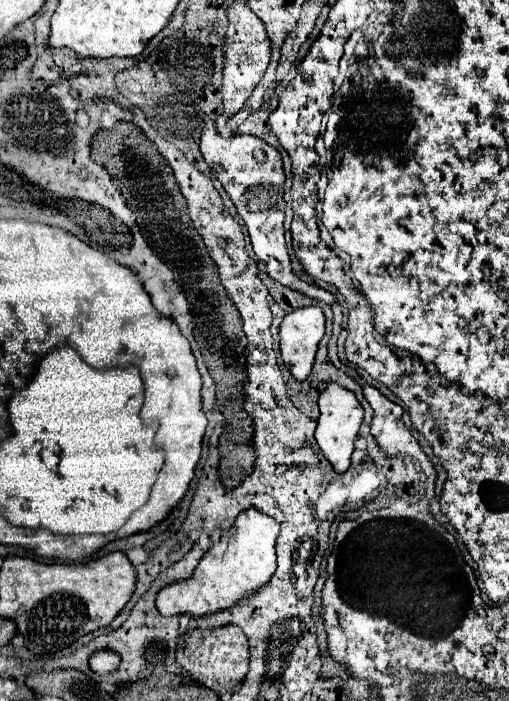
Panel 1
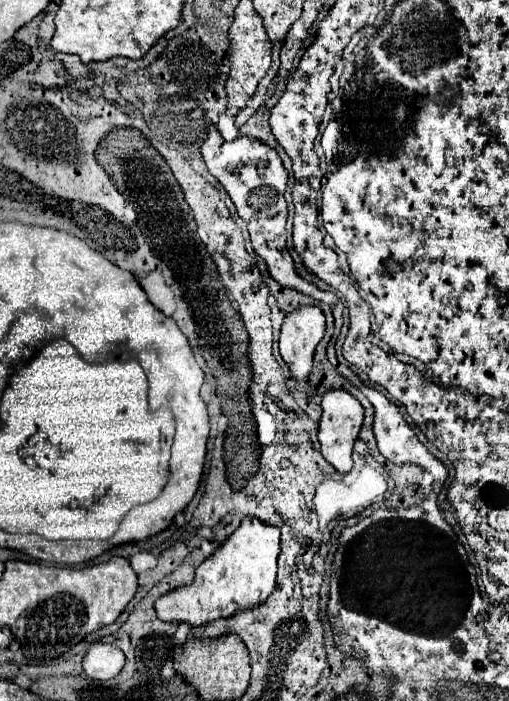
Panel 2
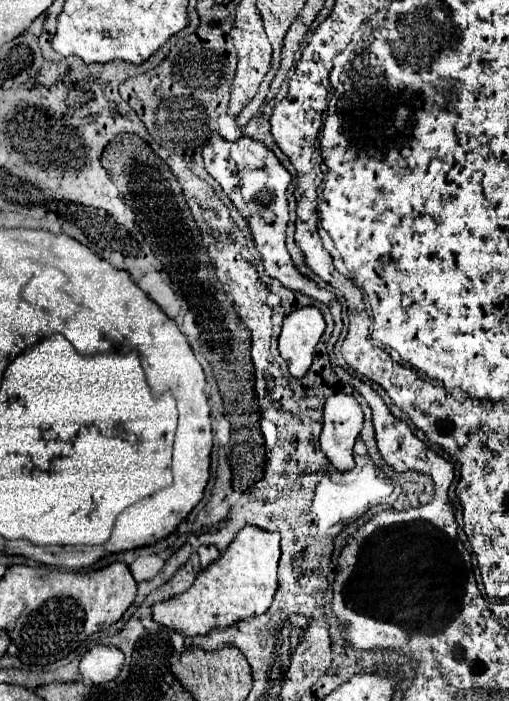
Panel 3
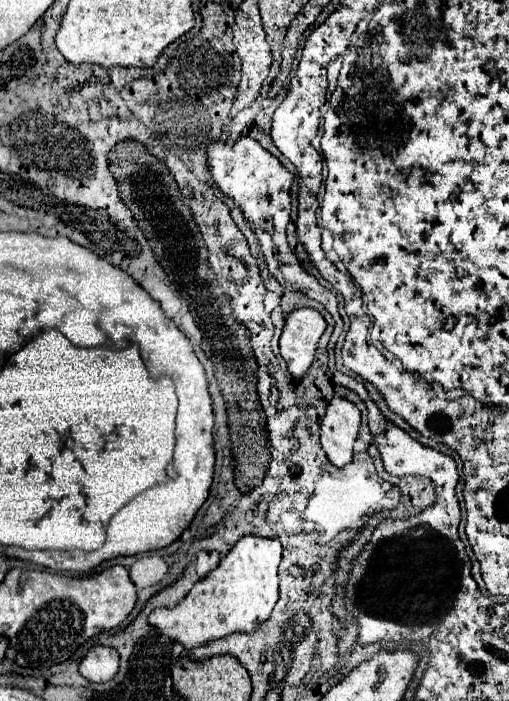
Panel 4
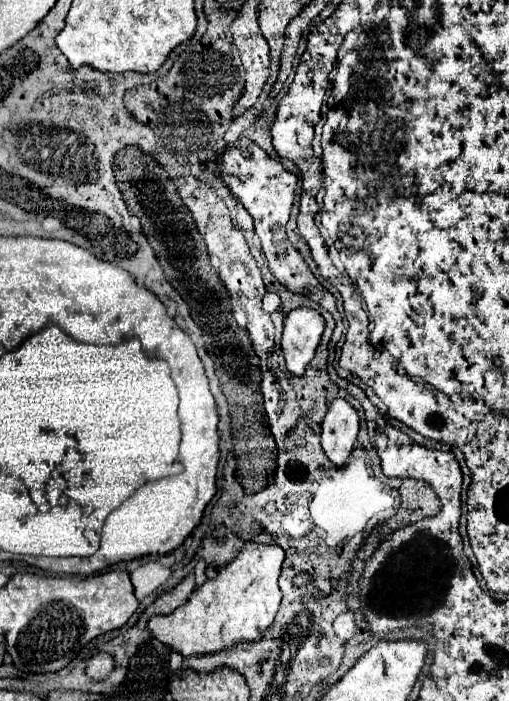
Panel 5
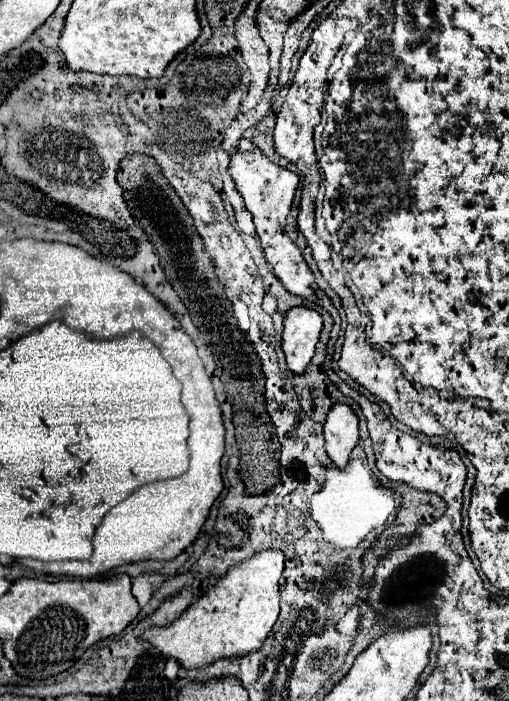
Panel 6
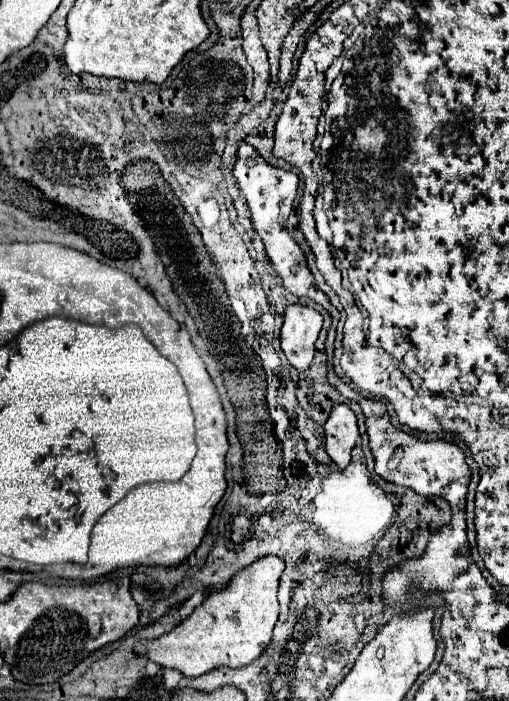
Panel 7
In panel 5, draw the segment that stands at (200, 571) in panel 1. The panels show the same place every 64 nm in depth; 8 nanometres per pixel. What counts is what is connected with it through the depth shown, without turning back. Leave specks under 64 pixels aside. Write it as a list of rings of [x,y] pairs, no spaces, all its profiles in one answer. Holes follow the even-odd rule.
[[[248,540],[232,562],[218,568],[214,578],[208,578],[190,598],[168,616],[152,616],[150,632],[170,648],[184,656],[224,650],[238,642],[260,640],[264,630],[272,624],[280,604],[278,574],[284,560],[284,550],[274,544],[256,544]]]

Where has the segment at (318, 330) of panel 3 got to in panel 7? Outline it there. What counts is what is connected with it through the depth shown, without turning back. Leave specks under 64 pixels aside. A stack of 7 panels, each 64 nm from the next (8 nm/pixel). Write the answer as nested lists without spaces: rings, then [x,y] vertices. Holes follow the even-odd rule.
[[[292,304],[284,312],[282,324],[282,350],[296,370],[308,370],[314,356],[314,342],[322,328],[322,316],[308,306]]]

